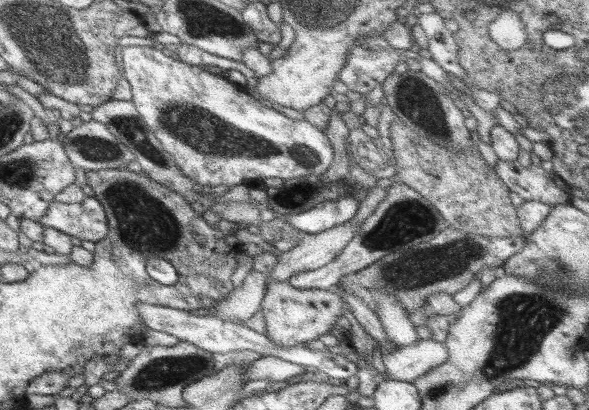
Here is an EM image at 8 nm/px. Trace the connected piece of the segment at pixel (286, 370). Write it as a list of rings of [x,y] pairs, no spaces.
[[[263,356],[249,364],[245,374],[245,382],[249,380],[270,380],[270,382],[284,382],[294,376],[304,374],[305,367],[288,362],[274,356]]]

